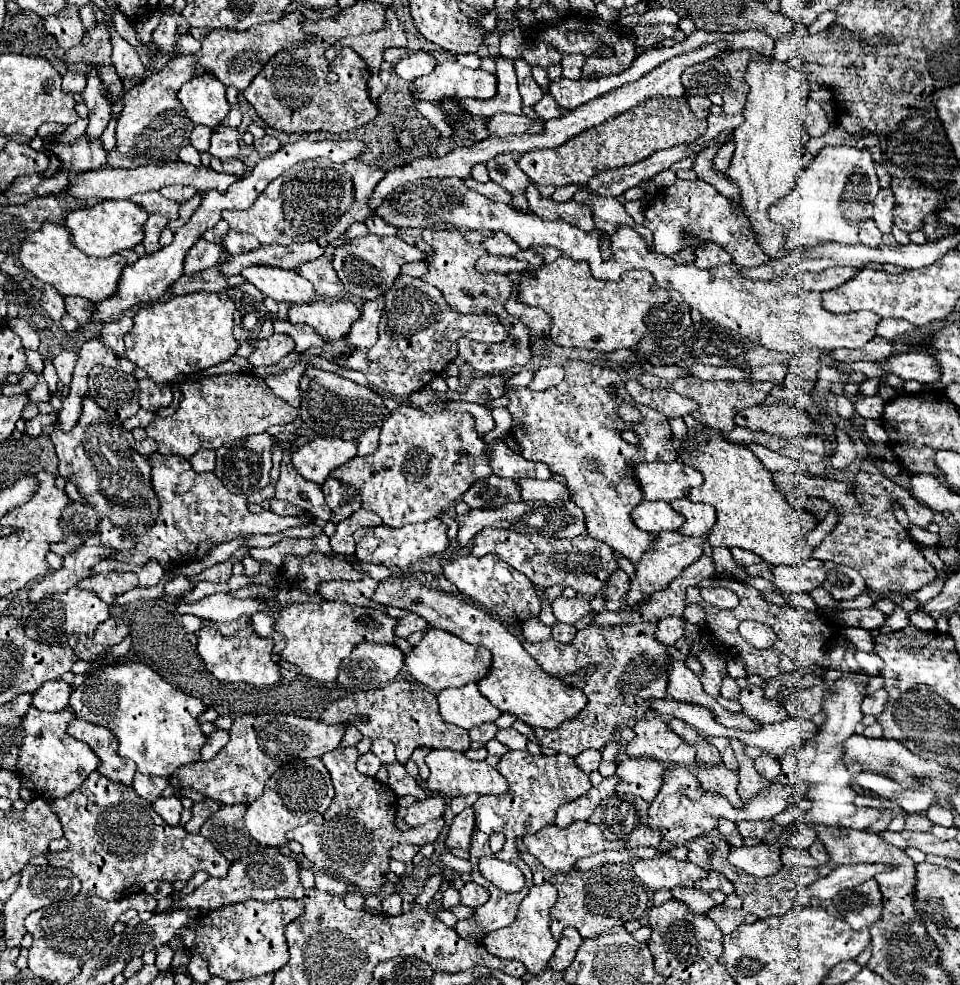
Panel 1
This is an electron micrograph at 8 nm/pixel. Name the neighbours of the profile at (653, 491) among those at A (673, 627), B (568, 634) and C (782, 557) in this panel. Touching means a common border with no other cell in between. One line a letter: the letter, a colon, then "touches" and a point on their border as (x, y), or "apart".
A: apart
B: apart
C: touches (696, 469)

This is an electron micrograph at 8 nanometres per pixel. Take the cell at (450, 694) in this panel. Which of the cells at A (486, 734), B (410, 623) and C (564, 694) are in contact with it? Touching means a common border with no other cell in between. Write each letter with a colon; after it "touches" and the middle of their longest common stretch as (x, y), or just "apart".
A: touches (480, 724)
B: apart
C: touches (488, 699)

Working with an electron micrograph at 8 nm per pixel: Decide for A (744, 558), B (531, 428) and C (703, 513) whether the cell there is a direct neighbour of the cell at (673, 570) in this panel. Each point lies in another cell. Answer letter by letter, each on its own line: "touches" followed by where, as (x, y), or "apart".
A: apart
B: touches (647, 550)
C: touches (691, 535)

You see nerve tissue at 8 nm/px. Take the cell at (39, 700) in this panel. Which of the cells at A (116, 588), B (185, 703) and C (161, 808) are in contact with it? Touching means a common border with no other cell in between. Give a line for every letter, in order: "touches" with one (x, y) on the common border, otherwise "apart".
A: apart
B: touches (70, 697)
C: apart

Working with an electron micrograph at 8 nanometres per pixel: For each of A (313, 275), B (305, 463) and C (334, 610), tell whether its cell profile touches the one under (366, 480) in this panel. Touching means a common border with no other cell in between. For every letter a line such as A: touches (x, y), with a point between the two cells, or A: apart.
A: apart
B: touches (341, 465)
C: apart

